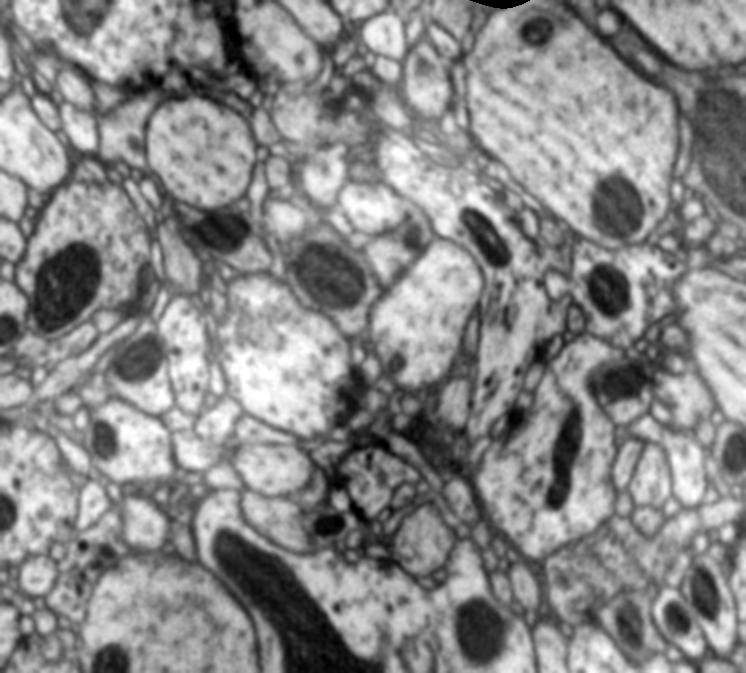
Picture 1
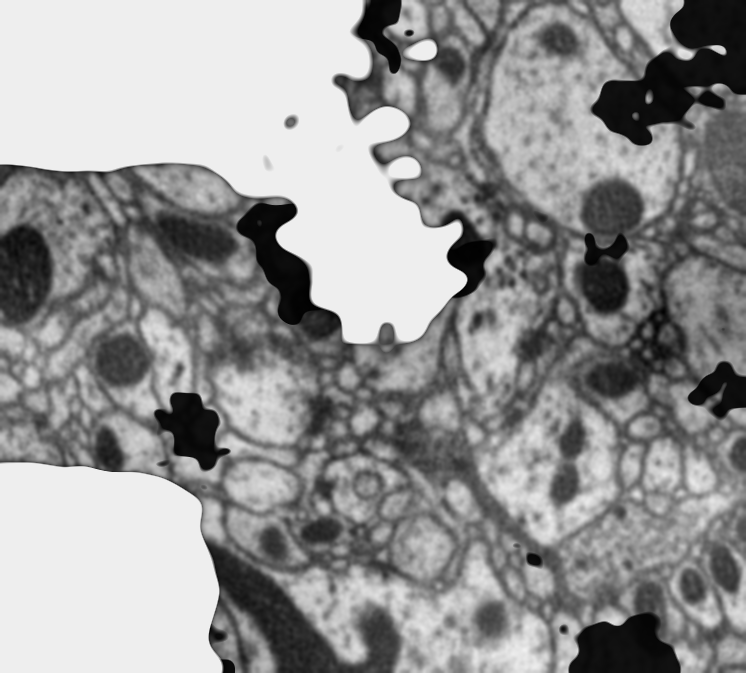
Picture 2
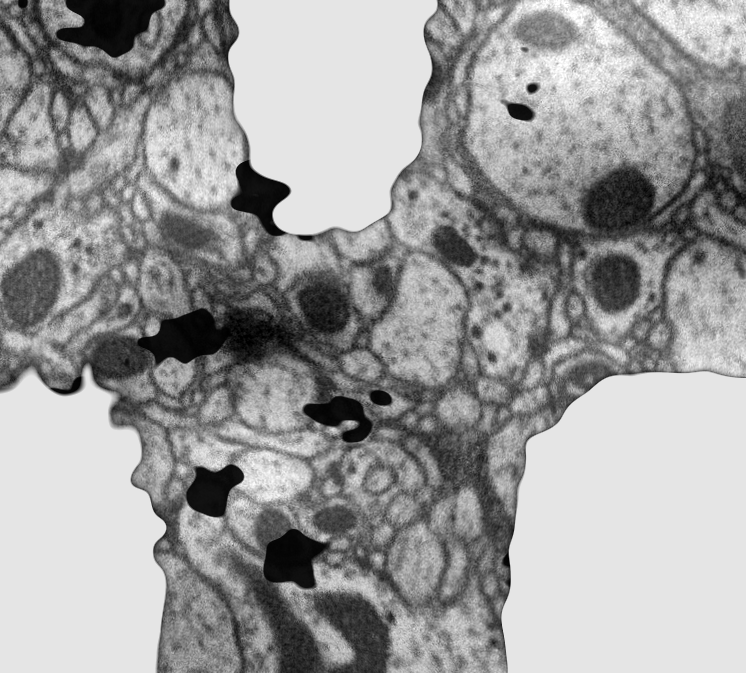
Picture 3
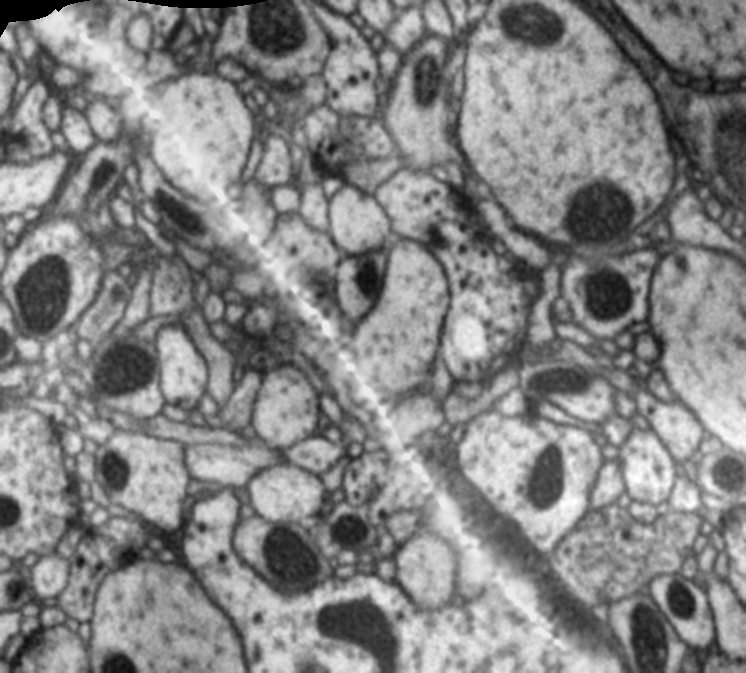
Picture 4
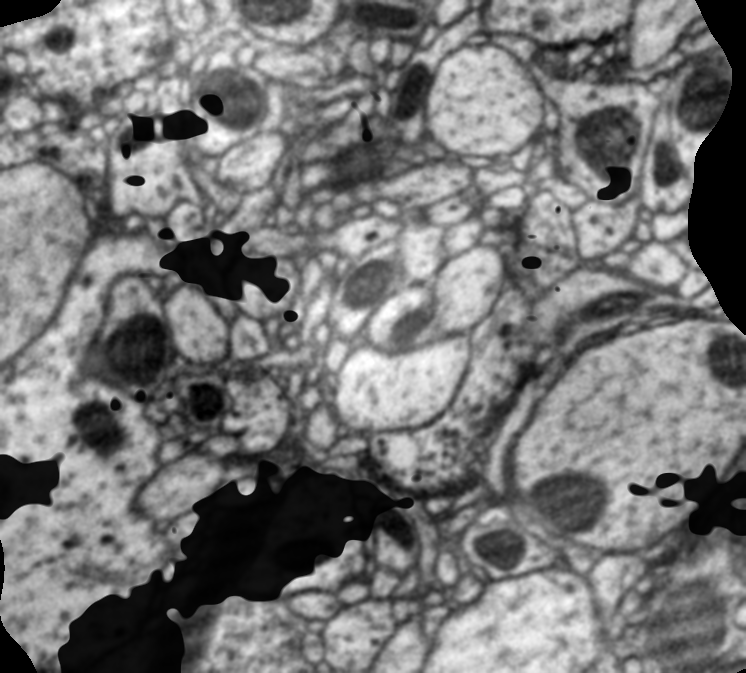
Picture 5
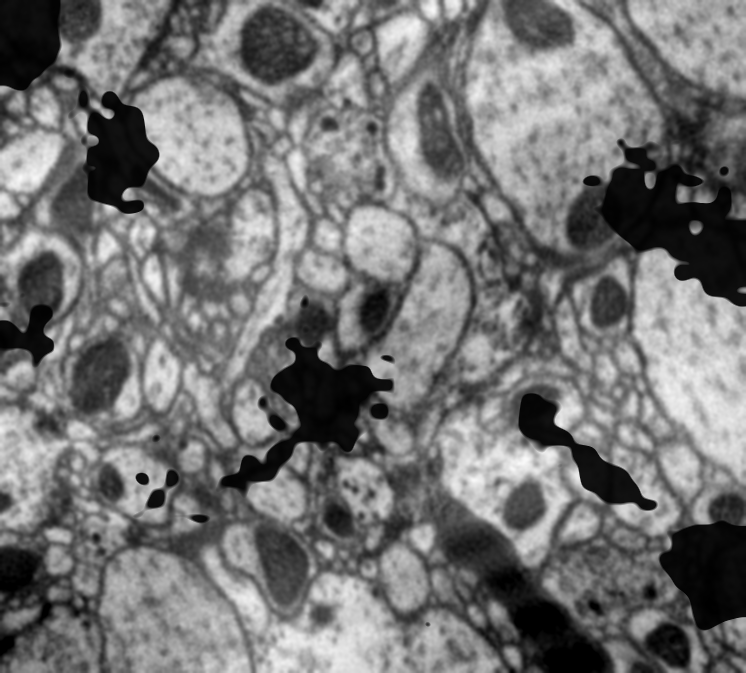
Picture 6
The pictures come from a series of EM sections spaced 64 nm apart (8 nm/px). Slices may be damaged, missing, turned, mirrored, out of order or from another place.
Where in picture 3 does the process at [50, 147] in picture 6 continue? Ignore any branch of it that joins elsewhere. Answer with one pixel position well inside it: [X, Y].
[2, 189]

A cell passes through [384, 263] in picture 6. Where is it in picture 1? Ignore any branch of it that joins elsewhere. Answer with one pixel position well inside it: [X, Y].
[377, 209]

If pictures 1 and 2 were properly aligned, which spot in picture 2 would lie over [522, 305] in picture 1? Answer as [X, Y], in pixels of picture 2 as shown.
[501, 302]

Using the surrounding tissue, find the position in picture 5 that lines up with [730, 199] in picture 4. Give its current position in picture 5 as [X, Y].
[643, 613]

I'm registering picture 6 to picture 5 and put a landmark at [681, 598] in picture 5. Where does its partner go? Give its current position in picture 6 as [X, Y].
[730, 158]

